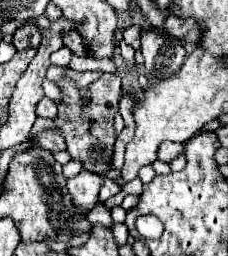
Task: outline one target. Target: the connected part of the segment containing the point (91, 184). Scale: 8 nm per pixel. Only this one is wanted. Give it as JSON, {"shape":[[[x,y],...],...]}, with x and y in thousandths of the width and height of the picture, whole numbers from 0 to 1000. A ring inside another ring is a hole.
{"shape":[[[360,664],[342,688],[298,703],[298,750],[360,820],[404,820],[430,781],[430,742],[439,742],[447,711],[456,711],[447,688]]]}

